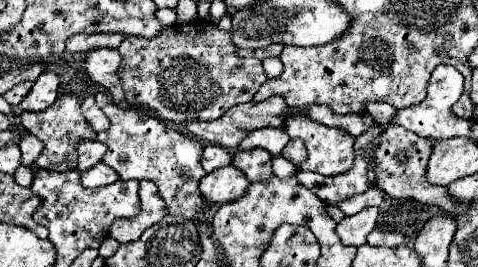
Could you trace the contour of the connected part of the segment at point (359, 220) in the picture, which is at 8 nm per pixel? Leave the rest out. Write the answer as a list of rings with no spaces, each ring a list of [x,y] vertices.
[[[368,206],[364,210],[360,210],[358,214],[346,216],[336,228],[342,244],[346,244],[346,246],[362,246],[366,242],[366,236],[372,232],[372,228],[376,224],[378,212],[380,212],[380,208]]]

